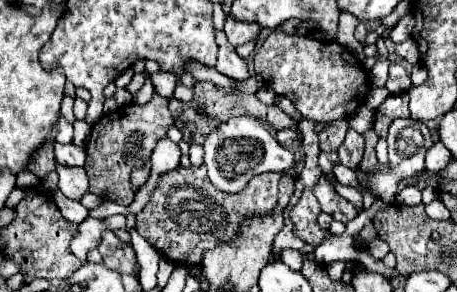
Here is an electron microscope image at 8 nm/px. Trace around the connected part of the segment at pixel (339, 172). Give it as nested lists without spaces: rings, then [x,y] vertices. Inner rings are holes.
[[[340,164],[334,168],[334,174],[338,182],[341,183],[342,185],[349,185],[359,189],[360,191],[365,190],[369,192],[375,199],[379,199],[379,197],[372,194],[366,187],[359,183],[355,171]]]

